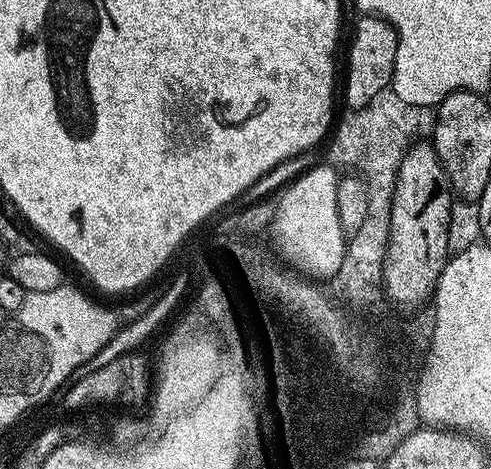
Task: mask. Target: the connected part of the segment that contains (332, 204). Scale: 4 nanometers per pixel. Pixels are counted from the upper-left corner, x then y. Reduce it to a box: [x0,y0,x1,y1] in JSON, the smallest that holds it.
[276,165,346,279]

